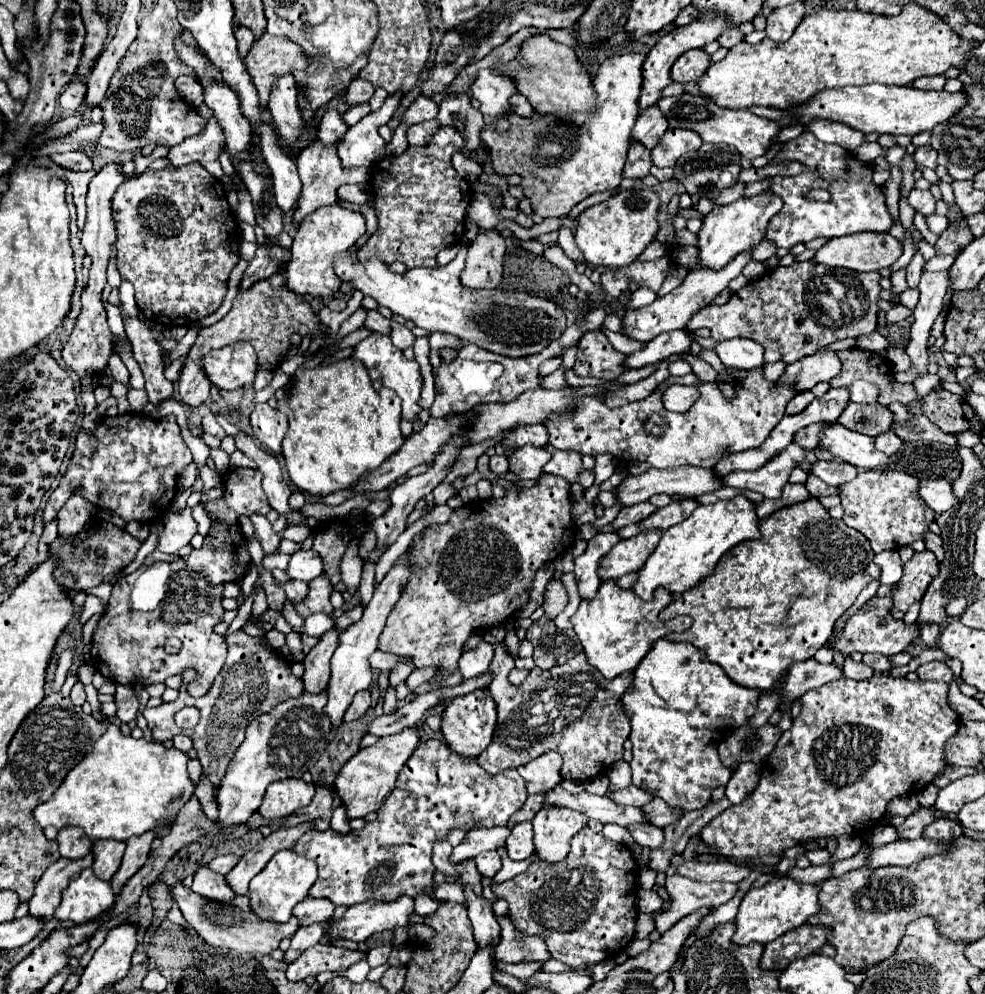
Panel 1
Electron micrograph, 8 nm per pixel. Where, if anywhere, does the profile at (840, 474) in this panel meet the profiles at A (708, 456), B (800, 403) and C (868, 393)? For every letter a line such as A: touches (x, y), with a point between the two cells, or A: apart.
A: apart
B: apart
C: apart

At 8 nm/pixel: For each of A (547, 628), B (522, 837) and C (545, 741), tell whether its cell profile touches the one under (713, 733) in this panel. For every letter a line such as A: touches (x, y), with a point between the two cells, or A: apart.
A: apart
B: apart
C: touches (622, 705)

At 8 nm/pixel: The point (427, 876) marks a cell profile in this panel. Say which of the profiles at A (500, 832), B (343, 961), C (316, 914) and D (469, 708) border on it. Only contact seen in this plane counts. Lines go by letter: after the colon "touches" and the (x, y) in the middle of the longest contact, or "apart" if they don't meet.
A: touches (485, 826)
B: apart
C: touches (323, 897)
D: touches (458, 753)

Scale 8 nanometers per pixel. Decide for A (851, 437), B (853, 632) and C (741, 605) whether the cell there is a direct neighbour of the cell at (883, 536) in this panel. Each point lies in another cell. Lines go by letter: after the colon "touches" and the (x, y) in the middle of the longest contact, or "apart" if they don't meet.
A: touches (872, 469)
B: apart
C: touches (861, 533)

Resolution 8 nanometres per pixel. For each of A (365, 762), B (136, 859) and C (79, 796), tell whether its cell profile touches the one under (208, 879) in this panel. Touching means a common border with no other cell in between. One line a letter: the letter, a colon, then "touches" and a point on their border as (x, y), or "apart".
A: apart
B: apart
C: apart

